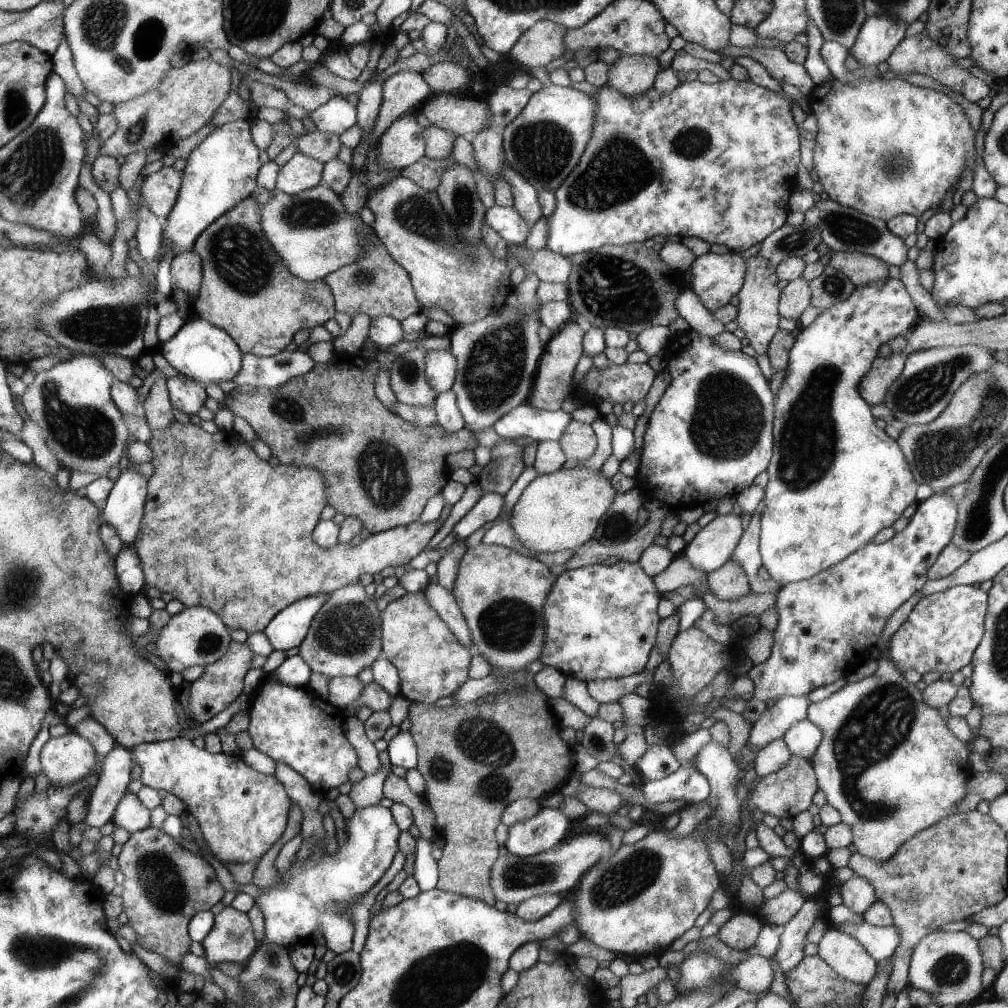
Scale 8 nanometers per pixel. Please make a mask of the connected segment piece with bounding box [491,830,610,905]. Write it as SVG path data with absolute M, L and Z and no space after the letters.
M588 830L585 834L558 842L552 849L532 857L519 858L509 853L504 854L491 870L491 888L495 901L504 902L506 905L520 905L536 895L572 893L572 888L579 885L584 874L587 874L598 860L602 860L602 854L606 850L610 850L610 841L606 840L606 836Z

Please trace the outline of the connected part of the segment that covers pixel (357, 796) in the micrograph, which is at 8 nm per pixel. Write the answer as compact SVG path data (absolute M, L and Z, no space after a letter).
M381 766L374 775L366 775L360 782L353 784L349 796L356 808L379 805L385 798L383 794L383 785L388 774L391 772L391 766Z

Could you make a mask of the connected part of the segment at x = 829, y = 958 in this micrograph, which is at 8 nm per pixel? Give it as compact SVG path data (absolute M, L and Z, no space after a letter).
M833 924L818 944L818 955L846 982L866 986L876 974L877 963L864 946Z

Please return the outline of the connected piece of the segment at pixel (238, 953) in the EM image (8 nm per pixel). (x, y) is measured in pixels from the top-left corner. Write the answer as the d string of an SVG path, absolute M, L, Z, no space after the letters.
M231 906L215 915L212 930L201 943L206 960L212 965L222 962L246 964L260 946L250 918Z

